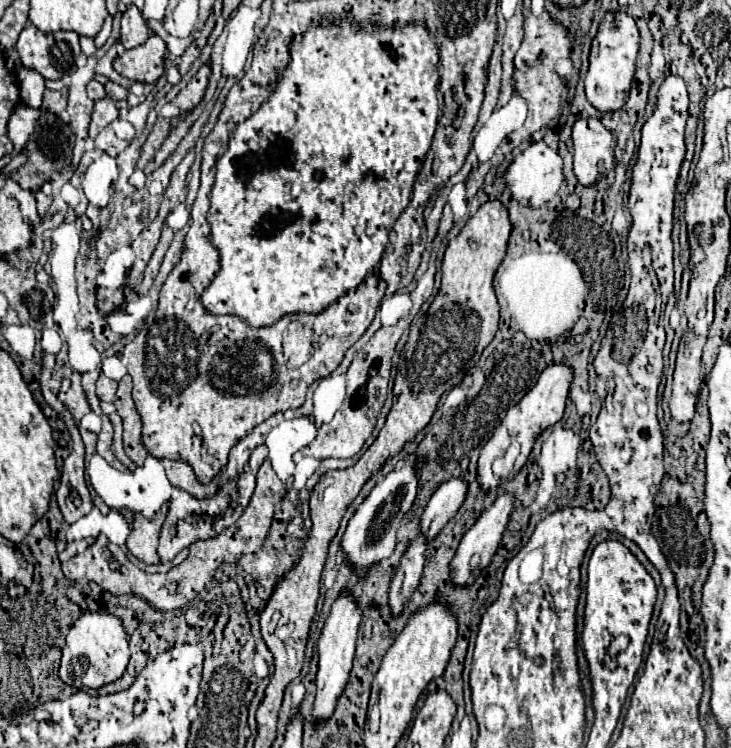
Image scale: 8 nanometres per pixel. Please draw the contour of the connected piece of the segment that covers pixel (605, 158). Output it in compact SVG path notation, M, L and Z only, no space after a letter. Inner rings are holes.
M596 118L578 120L572 128L574 174L582 186L594 186L612 168L614 136Z

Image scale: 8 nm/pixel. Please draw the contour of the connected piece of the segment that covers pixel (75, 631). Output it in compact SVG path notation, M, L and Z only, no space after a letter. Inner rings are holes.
M86 612L74 622L74 626L66 636L58 676L68 686L100 688L104 684L118 680L124 674L128 660L130 660L130 652L128 652L128 640L122 622L112 614Z

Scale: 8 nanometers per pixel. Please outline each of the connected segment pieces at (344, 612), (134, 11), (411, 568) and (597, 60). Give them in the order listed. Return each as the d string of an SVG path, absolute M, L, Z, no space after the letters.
M342 594L334 606L332 612L326 620L326 626L322 630L322 636L318 640L318 674L316 674L316 700L312 704L312 720L322 722L328 720L338 704L338 696L346 688L346 680L352 668L352 658L354 658L354 646L356 646L356 636L360 628L362 612L358 604L354 602L352 596Z
M128 6L128 10L122 14L122 24L120 26L122 26L120 42L126 50L142 46L152 34L146 20L142 18L142 14L136 6Z
M418 534L410 542L408 550L402 556L402 562L396 570L396 576L394 576L392 586L390 586L390 596L388 596L390 614L394 618L398 618L402 614L410 596L418 588L418 582L422 576L422 566L424 566L424 550L426 550L426 540L422 534Z
M608 12L600 24L596 38L592 40L590 68L586 74L586 98L600 112L616 112L626 104L636 70L636 56L640 46L640 34L636 22L624 12Z

